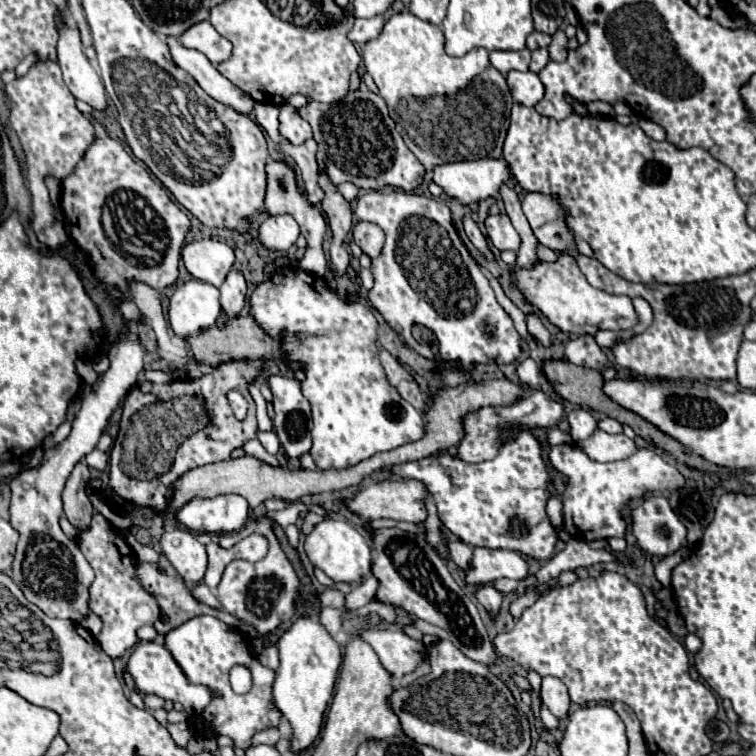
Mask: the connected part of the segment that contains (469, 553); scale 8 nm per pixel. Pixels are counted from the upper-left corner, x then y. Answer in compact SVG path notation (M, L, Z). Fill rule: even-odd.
M453 540L449 542L449 550L451 550L451 560L461 568L461 570L467 570L471 566L471 560L473 560L473 548L459 542L459 540Z

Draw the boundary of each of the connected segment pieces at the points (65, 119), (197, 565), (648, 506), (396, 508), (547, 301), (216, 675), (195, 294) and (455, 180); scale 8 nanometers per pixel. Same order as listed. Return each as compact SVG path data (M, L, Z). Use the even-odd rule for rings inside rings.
M41 62L33 66L27 76L17 78L5 86L5 94L11 108L11 128L17 132L23 152L25 152L25 166L27 166L27 182L29 192L33 196L31 204L31 226L37 236L37 240L43 246L57 246L57 240L67 238L63 224L55 222L49 194L43 182L45 174L51 174L55 178L65 178L65 174L71 174L81 160L81 154L89 148L89 142L95 138L95 130L91 126L91 120L85 118L75 108L75 98L65 86L65 82L59 82L59 66L53 62Z
M175 530L161 534L161 548L165 558L173 564L177 574L187 584L199 584L207 570L205 546L189 530Z
M647 496L641 506L631 512L633 534L639 546L655 556L669 556L685 544L685 526L673 514L667 498Z
M391 480L381 484L371 484L363 488L353 500L347 502L347 508L363 518L391 518L391 520L403 520L419 524L427 518L425 500L429 496L429 490L419 480Z
M559 254L559 260L553 264L541 262L533 270L519 270L513 282L523 292L527 302L539 308L559 330L569 334L583 336L599 330L625 330L639 322L629 296L615 296L593 288L579 270L575 258L569 254Z
M195 616L165 634L165 648L171 652L173 660L181 666L185 678L191 684L207 686L213 692L211 702L205 706L201 714L201 720L209 724L209 732L213 734L199 734L201 738L229 736L237 748L247 750L251 744L250 739L256 732L261 732L265 728L273 728L279 724L281 712L277 710L271 698L275 670L265 668L259 662L259 658L249 648L249 640L239 630L227 626L225 622L213 616ZM235 664L241 664L251 670L253 686L247 694L235 694L231 690L229 670Z
M189 280L179 286L169 302L169 324L177 336L187 338L213 326L221 314L219 290L201 280Z
M483 158L475 162L455 162L455 164L441 164L433 172L433 182L443 188L449 198L459 200L459 204L469 206L473 202L481 202L487 198L499 196L499 188L509 182L511 168L505 158Z

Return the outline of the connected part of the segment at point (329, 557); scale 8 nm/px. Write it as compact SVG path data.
M325 518L323 522L319 522L315 526L315 530L307 536L305 540L305 550L309 560L319 566L333 582L361 582L365 576L371 576L371 550L367 540L345 520L333 520L333 518Z

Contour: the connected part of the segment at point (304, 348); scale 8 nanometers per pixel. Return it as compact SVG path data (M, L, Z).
M283 268L277 270L273 276L265 278L253 290L249 300L249 314L265 330L265 334L273 338L281 336L281 352L285 354L283 364L287 368L291 362L303 366L305 380L301 382L301 386L305 398L311 402L313 408L311 458L315 460L319 470L343 470L371 458L375 452L393 450L421 438L421 428L423 428L421 412L415 410L407 400L403 400L399 392L387 382L387 376L379 362L377 320L367 306L359 302L347 304L339 300L339 296L327 286L325 278L321 276L303 272L299 268Z

